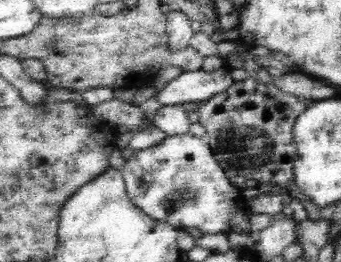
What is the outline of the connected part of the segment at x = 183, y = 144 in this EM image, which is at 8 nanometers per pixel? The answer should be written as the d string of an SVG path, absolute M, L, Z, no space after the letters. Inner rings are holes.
M189 133L179 135L179 136L167 136L165 139L161 139L159 144L156 144L154 147L149 147L148 149L134 152L133 155L125 162L125 165L122 167L123 170L123 179L125 180L125 188L127 188L127 197L129 201L133 202L135 206L139 207L139 210L143 213L149 215L149 217L159 220L160 222L167 222L171 227L174 227L176 230L189 230L199 229L203 234L219 234L219 233L248 233L253 234L249 230L249 214L247 214L247 200L242 194L242 189L235 186L229 180L229 176L225 174L225 170L221 167L221 164L215 158L213 151L211 150L210 144L207 142L206 138L200 138Z

